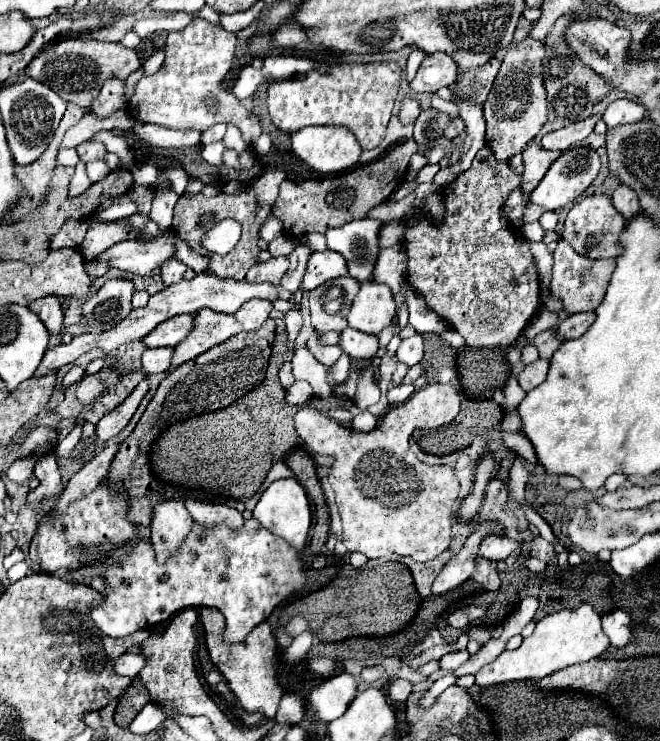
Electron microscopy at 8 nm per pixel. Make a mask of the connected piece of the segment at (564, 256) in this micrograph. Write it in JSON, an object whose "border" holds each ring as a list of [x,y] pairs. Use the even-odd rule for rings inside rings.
{"border":[[[565,239],[557,243],[553,261],[555,265],[553,265],[553,277],[549,283],[549,291],[553,297],[557,297],[563,303],[563,311],[567,311],[569,315],[595,311],[595,307],[603,301],[603,291],[607,289],[607,279],[611,277],[611,267],[615,265],[615,261],[613,259],[595,261],[595,259],[583,257],[575,253],[573,247]]]}

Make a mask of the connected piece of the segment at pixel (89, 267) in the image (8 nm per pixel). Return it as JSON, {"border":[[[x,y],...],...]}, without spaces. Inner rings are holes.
{"border":[[[88,261],[85,263],[85,271],[87,271],[87,274],[93,278],[103,276],[109,268],[107,263],[99,261]]]}

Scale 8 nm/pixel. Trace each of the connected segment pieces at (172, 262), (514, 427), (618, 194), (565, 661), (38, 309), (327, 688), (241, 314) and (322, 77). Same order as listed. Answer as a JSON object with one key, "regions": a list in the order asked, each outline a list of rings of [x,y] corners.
{"regions":[[[[169,259],[161,265],[161,277],[163,277],[163,283],[165,285],[173,285],[173,283],[179,283],[183,279],[183,273],[185,273],[187,265],[181,263],[179,259]]],[[[514,410],[512,412],[508,412],[504,415],[501,427],[505,431],[509,432],[521,432],[522,423],[519,414],[517,413],[517,410]]],[[[619,185],[615,191],[613,191],[613,205],[617,211],[621,211],[625,215],[625,219],[631,219],[633,215],[637,215],[641,211],[639,207],[639,199],[635,195],[635,191],[627,185]]],[[[581,603],[577,609],[561,609],[557,613],[543,617],[535,625],[533,635],[523,639],[523,643],[515,651],[505,651],[493,663],[485,665],[475,675],[475,685],[489,687],[507,681],[541,679],[563,667],[599,657],[607,647],[609,647],[609,639],[601,629],[601,617],[593,611],[589,603]]],[[[47,295],[47,297],[35,299],[33,303],[29,303],[29,309],[39,315],[39,319],[45,323],[45,327],[47,327],[47,331],[51,335],[59,335],[61,333],[63,309],[61,309],[61,301],[55,295]]],[[[347,673],[325,679],[321,685],[311,689],[308,698],[309,711],[321,713],[319,720],[329,723],[347,711],[355,693],[357,693],[357,681]]],[[[253,298],[235,313],[235,319],[243,325],[243,331],[251,331],[251,329],[257,329],[269,317],[271,309],[273,309],[271,301]]],[[[331,63],[329,73],[309,71],[297,79],[271,83],[267,109],[271,121],[285,133],[307,125],[337,125],[347,127],[363,149],[375,149],[385,137],[399,83],[401,69],[397,63]]]]}

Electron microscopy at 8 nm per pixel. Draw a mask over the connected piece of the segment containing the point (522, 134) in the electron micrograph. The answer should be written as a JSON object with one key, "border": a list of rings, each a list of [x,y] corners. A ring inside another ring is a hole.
{"border":[[[527,37],[521,43],[513,45],[501,63],[493,89],[483,105],[485,121],[487,121],[485,143],[487,143],[487,147],[491,147],[491,151],[497,159],[507,161],[515,153],[523,151],[527,141],[531,141],[547,121],[545,87],[543,87],[543,79],[539,75],[543,57],[545,57],[543,43]]]}

